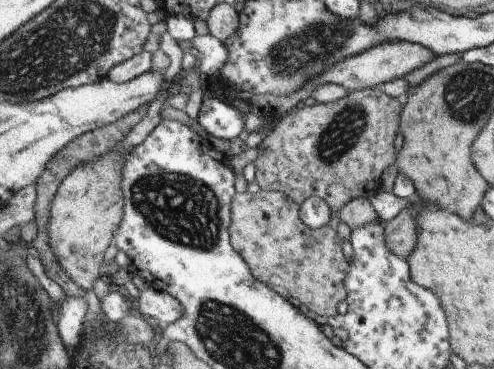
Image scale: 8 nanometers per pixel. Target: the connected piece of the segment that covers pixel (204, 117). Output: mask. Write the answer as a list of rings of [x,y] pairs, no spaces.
[[[205,92],[196,121],[208,134],[231,141],[243,130],[243,115],[235,106],[225,104],[220,99],[212,97],[209,92]]]

